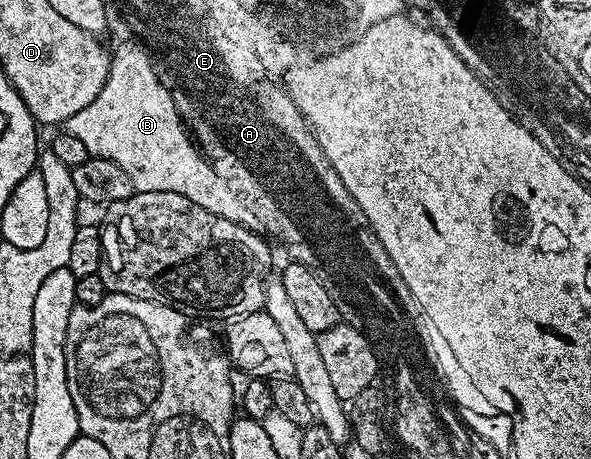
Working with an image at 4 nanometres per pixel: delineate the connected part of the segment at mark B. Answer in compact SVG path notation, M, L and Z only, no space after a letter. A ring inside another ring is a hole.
M136 39L121 40L118 42L116 48L112 49L110 73L107 76L106 84L102 87L101 94L84 109L79 110L73 117L69 118L66 122L66 131L71 136L80 139L84 143L88 155L100 160L111 160L116 162L125 172L129 175L129 178L133 180L134 188L139 192L159 192L159 193L175 193L181 194L182 197L189 198L197 206L201 206L202 209L208 210L209 213L217 214L218 217L228 218L229 221L243 224L247 227L253 228L257 226L255 215L245 206L243 200L237 195L235 191L227 184L226 180L223 180L215 170L214 165L199 151L198 147L194 144L190 133L186 130L182 116L179 115L178 108L172 100L171 92L165 90L164 84L156 76L154 59L152 55L146 50L146 47L139 43Z

